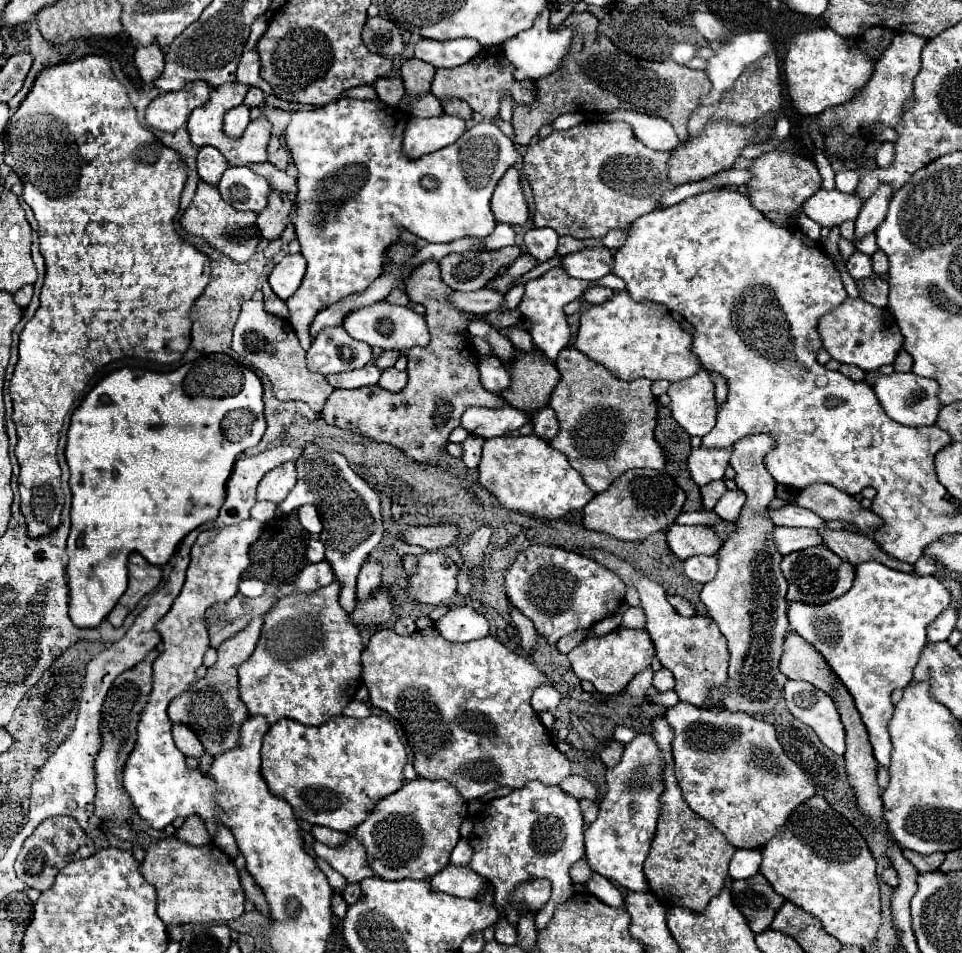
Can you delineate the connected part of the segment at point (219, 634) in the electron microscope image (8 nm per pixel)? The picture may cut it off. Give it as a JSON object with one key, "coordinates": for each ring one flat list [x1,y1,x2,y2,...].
{"coordinates":[[268,584,266,592,258,598,244,598,236,594,224,604,216,604,208,610,208,632,210,632,210,646,218,648,226,638,236,636,242,628,250,624,252,618,266,614,276,602,278,586]]}

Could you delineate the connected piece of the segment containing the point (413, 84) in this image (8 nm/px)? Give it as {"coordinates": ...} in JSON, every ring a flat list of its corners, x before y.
{"coordinates":[[410,58,410,60,402,62,400,74,402,74,404,88,406,88,404,98,408,98,408,102,410,102,412,98,416,98,420,94,426,94,430,90,436,68,428,62,422,62,420,58]]}

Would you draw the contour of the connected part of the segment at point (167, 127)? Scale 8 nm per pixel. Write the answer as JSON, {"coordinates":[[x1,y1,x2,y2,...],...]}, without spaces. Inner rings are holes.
{"coordinates":[[192,82,182,90,166,92,156,96,146,108,146,122,154,130,174,132,182,128,190,116,190,112,210,100,210,84,208,82]]}

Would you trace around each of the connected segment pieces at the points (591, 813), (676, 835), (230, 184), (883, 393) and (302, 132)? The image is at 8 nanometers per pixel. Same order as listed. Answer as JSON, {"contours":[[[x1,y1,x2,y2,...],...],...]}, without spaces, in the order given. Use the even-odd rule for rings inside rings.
{"contours":[[[580,800,580,810,582,810,582,814,584,814,586,826,590,826,590,824,596,820,596,816,598,816,598,806,596,806,596,802]],[[664,716,652,720,652,736,656,744,662,748,662,756,666,760,664,780,666,790,662,794,662,812,658,820,658,830,652,840,650,854,644,862,644,876,652,894,662,902,666,908,682,906,694,912,702,912,708,902,720,894,724,882,728,878,728,862,734,854,734,846,728,846,726,838,710,824,704,822,680,796,680,786,674,776,674,762,672,762,672,728]],[[230,166,224,172,218,190,222,198,236,210,252,210,258,214,266,208,272,186,266,178,254,174,246,166]],[[894,372,890,376,878,376,874,382,874,392,884,408,884,412,898,424,904,426,932,426,938,418,938,410,942,408,938,400,940,386,930,380,922,378,914,372]],[[344,98,344,100,338,100,338,102,330,102,322,108,316,108,316,110,298,110,294,116,292,116,292,122,286,130,286,146,290,148,290,154,292,154,292,160,294,160,294,166,298,170,298,202,296,202,296,216,292,218,292,223,295,226,295,232,297,240,300,240,300,246,302,246,302,256,306,258,306,276,302,280,302,286,286,300,286,305,289,310,288,322,290,322,298,340,300,340,300,346,304,350,310,348,310,336,306,332,306,326,310,326,312,318,316,316,316,312,322,310,322,306,332,306,336,302,340,302,342,298,346,298,348,294,356,294,356,292,362,292,366,290,380,274,382,274,382,254,384,254,384,246,392,244,398,240,396,236,396,230,404,228,412,234,416,234,418,238,426,240,426,242,454,242,458,238,464,238,464,236,476,236,476,238,484,238,488,236,492,230,494,230,494,214,490,210,490,196,498,184,498,180,504,176,504,172,516,164,518,160,518,150,514,146,514,142,510,138,506,138,502,134,502,130,490,122,490,120,482,120,478,124,474,124,470,130,464,132,464,136,460,140,456,140,454,144,446,146,444,150,438,150,438,152,432,152,432,154,426,154,424,158,408,158,404,152,402,152,402,136,404,136,404,130,406,130,406,124,408,124,408,116,398,108,398,106,388,106,384,104,380,98,372,98,372,100,354,100,354,98]]]}

